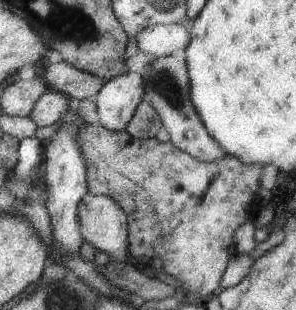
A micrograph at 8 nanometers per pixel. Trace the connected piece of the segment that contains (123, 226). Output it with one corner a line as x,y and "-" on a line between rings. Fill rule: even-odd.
86,193
86,196
83,196
80,204
78,204
78,210
80,232
83,240
92,244
94,248
106,252
114,265
128,263
131,253
128,248
127,214
121,205
110,196

